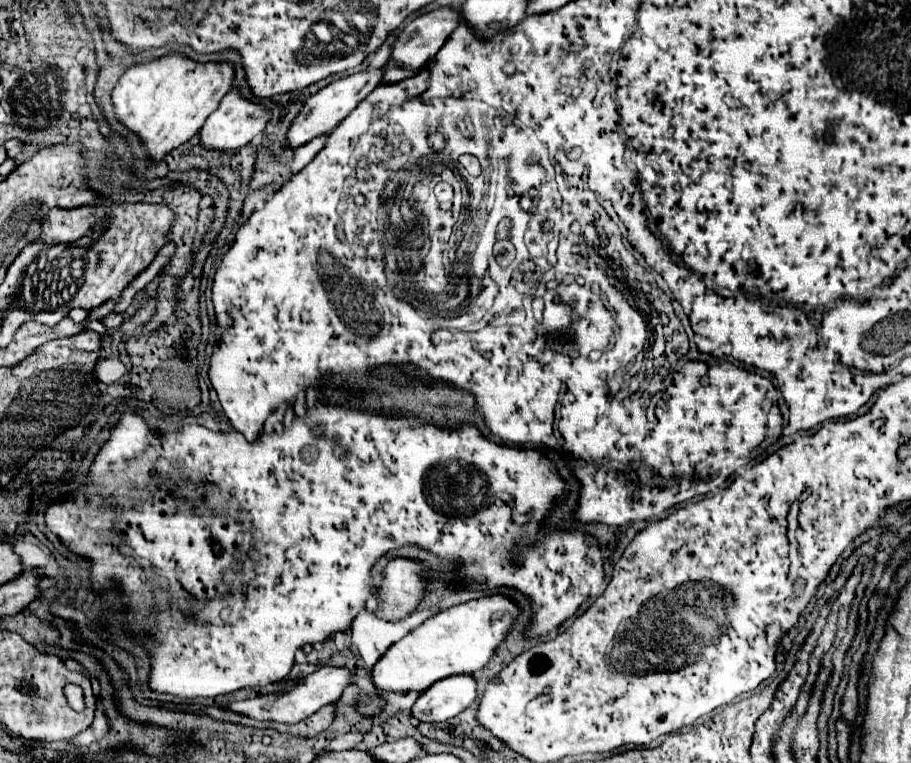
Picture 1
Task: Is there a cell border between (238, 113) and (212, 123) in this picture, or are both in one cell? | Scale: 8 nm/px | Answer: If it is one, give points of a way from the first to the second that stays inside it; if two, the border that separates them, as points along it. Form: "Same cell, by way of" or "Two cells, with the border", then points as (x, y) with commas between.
Same cell, by way of (231, 116)

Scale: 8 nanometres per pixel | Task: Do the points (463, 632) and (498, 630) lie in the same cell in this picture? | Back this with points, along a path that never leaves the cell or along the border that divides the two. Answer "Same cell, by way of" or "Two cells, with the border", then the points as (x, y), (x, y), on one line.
Same cell, by way of (496, 640)

